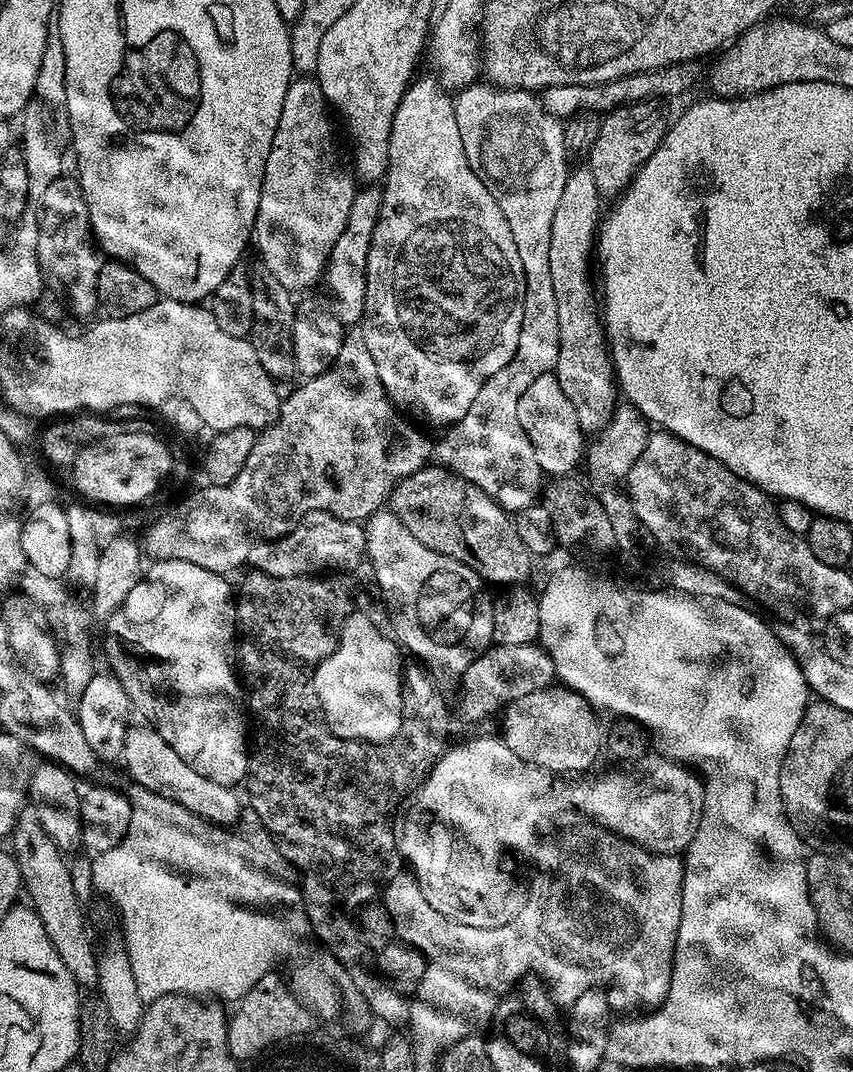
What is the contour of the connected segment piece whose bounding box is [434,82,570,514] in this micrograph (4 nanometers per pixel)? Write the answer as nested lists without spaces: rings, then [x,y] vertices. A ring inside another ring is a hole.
[[[477,82],[462,89],[454,103],[466,158],[474,174],[482,178],[486,190],[494,194],[494,202],[498,202],[498,210],[506,214],[510,234],[514,234],[514,246],[518,246],[518,258],[522,258],[522,274],[526,278],[526,298],[522,302],[522,330],[518,334],[518,350],[514,350],[514,358],[510,358],[510,362],[506,362],[506,366],[502,366],[502,370],[498,370],[498,374],[494,374],[494,378],[487,380],[482,390],[478,390],[470,410],[462,414],[460,421],[443,429],[444,437],[435,441],[434,456],[443,467],[474,482],[474,486],[490,494],[490,498],[502,505],[505,512],[514,514],[537,503],[542,492],[538,454],[534,454],[534,446],[530,438],[526,438],[522,422],[518,422],[518,398],[522,398],[526,386],[530,386],[534,378],[547,372],[555,373],[558,362],[558,305],[550,278],[550,226],[562,198],[562,186],[566,186],[570,171],[570,149],[565,125],[554,114],[546,111],[543,99],[535,92],[523,92],[520,88],[498,88],[487,82]]]

